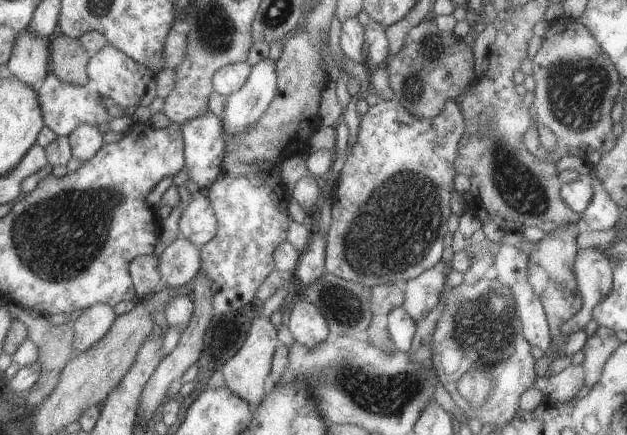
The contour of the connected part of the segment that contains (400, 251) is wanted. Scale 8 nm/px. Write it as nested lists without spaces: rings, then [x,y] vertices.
[[[379,100],[373,106],[369,106],[366,113],[361,115],[356,142],[350,154],[339,171],[336,193],[331,203],[331,221],[324,246],[323,273],[350,280],[351,282],[371,288],[372,286],[384,284],[402,284],[410,278],[415,278],[423,271],[430,269],[439,262],[444,245],[442,238],[446,235],[446,221],[450,217],[450,193],[452,193],[452,179],[456,174],[454,171],[454,160],[457,156],[457,145],[464,133],[465,123],[458,105],[458,101],[446,100],[441,112],[433,118],[419,118],[398,103],[398,100]]]

